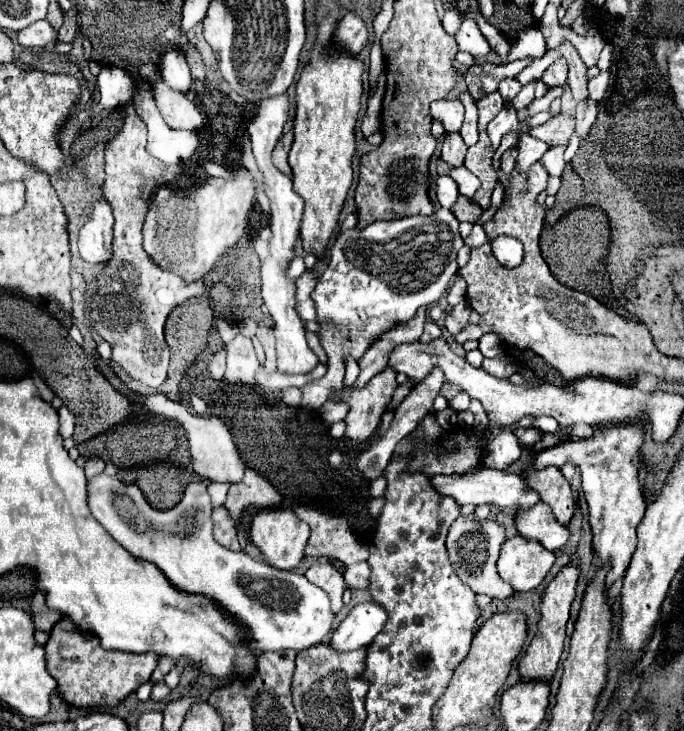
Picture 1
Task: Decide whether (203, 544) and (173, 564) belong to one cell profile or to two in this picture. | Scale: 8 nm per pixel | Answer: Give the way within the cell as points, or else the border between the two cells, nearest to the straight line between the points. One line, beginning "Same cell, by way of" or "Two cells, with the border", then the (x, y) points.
Same cell, by way of (187, 557)

